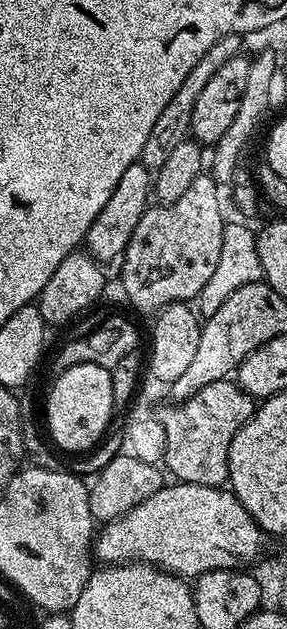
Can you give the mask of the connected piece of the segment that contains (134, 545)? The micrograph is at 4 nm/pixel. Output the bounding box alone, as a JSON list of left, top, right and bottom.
[94,482,266,582]

